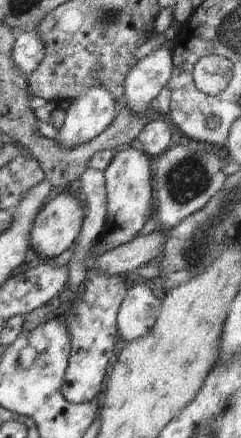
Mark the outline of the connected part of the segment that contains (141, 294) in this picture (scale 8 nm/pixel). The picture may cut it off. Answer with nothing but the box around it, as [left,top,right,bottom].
[117,281,161,342]

